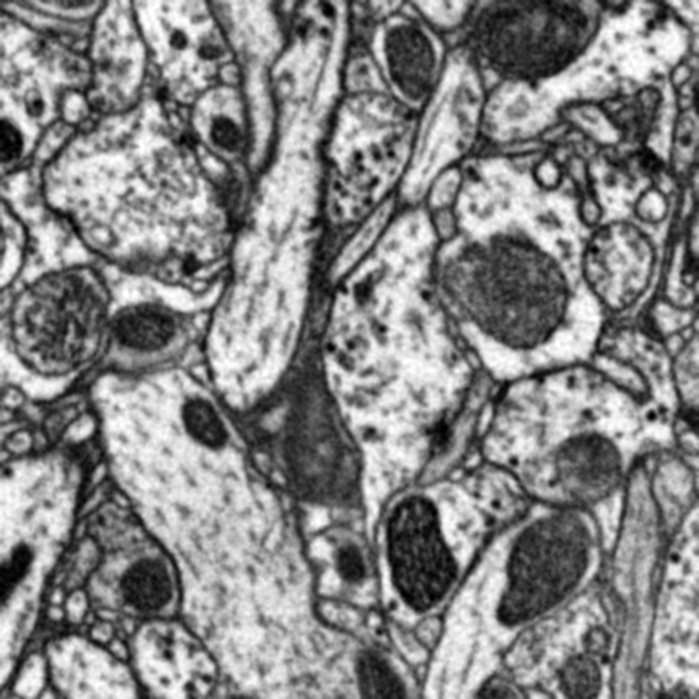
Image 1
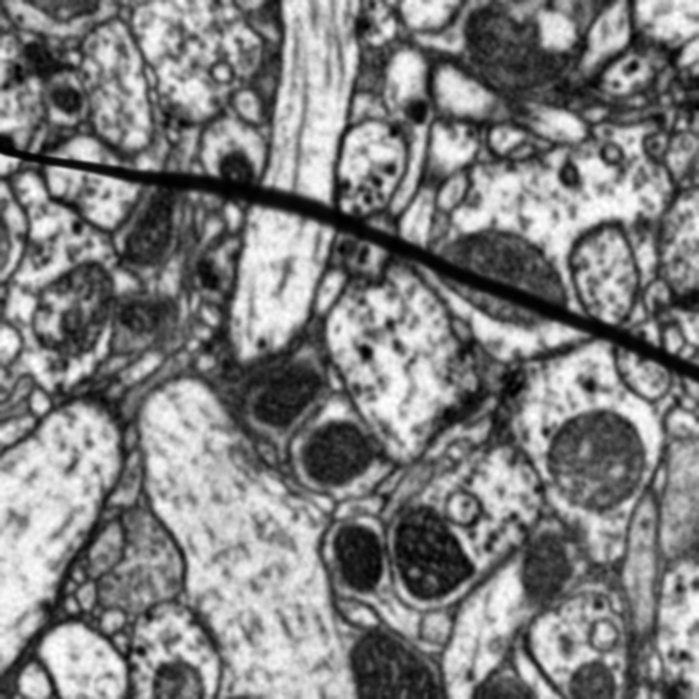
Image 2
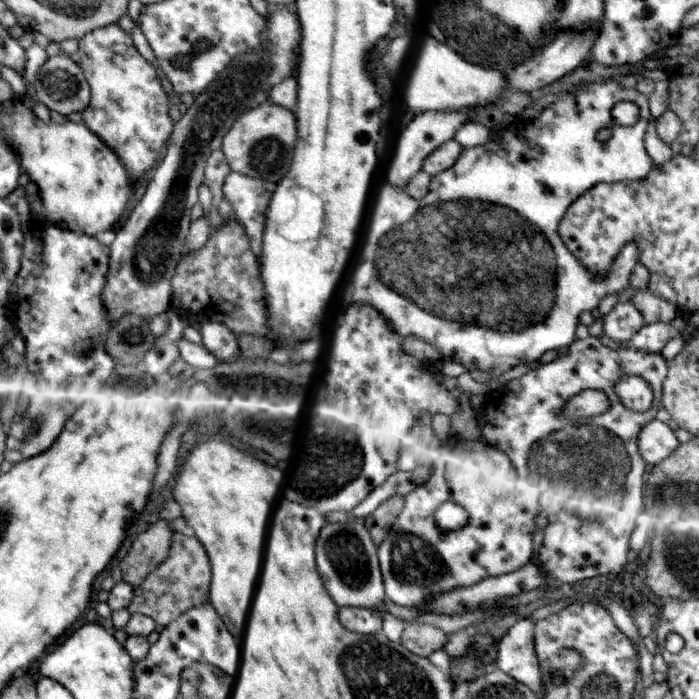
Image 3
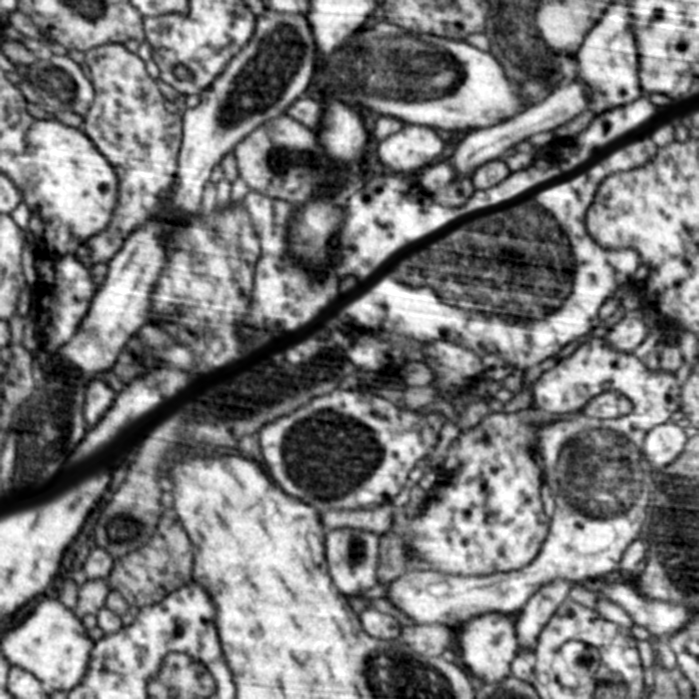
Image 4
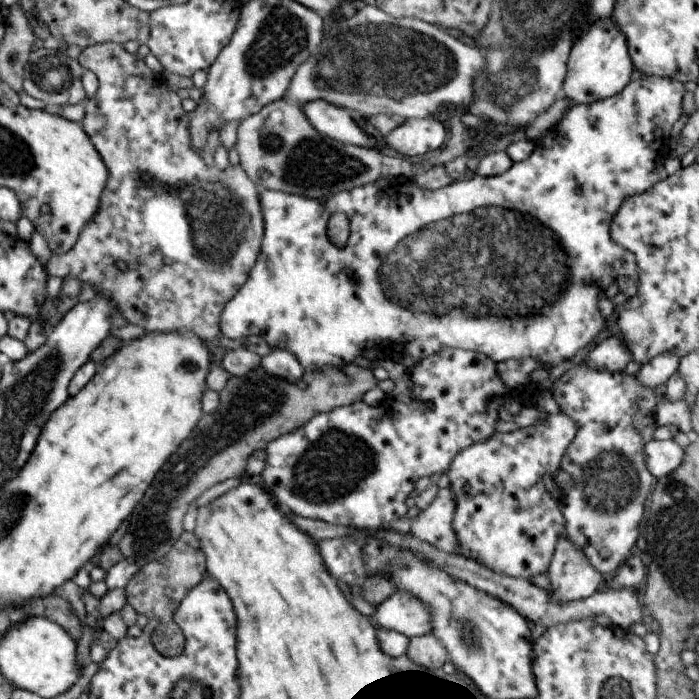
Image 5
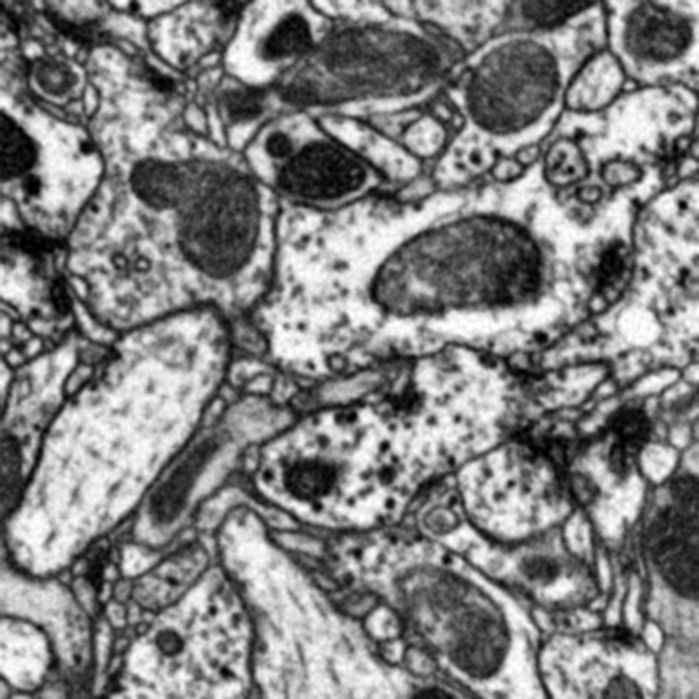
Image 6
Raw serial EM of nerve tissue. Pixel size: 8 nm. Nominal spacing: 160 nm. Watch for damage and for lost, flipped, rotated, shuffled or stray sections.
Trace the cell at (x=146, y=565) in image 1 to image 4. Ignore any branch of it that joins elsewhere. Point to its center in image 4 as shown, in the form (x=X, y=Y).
(x=167, y=565)

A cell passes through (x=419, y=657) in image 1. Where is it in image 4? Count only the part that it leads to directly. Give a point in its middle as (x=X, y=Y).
(x=353, y=557)

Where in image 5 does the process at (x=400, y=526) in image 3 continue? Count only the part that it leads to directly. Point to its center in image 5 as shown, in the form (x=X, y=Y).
(x=509, y=515)

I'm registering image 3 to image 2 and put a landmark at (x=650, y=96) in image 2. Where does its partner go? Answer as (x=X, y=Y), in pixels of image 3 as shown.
(x=632, y=79)

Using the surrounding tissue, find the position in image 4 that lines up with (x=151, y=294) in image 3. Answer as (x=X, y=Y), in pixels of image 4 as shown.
(x=153, y=304)

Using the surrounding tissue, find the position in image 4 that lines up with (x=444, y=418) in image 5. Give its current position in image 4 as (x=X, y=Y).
(x=437, y=406)

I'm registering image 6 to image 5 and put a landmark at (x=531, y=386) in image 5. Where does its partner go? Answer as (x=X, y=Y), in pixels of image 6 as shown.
(x=531, y=386)

